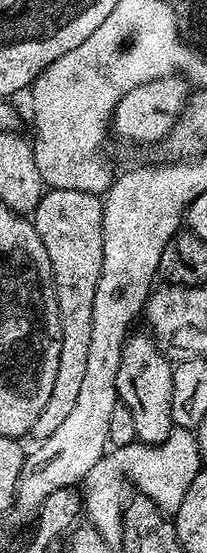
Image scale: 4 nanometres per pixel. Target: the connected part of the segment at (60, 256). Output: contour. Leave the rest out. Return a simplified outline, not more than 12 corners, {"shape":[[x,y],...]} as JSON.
{"shape":[[51,189],[33,222],[61,321],[42,441],[81,393],[103,264],[103,201]]}

